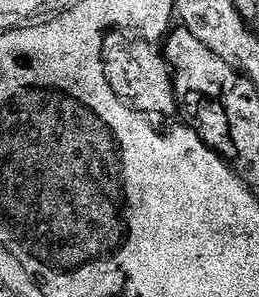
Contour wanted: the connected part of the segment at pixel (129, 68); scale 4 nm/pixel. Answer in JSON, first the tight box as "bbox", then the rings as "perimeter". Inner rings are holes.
{"bbox":[103,37,179,117],"perimeter":[[[117,37],[113,42],[106,44],[103,49],[105,62],[105,78],[109,80],[109,86],[114,93],[121,96],[121,100],[142,114],[162,113],[169,117],[176,109],[179,109],[177,92],[173,90],[173,74],[165,60],[164,52],[157,49],[152,40],[133,39],[128,41],[125,37]]]}

